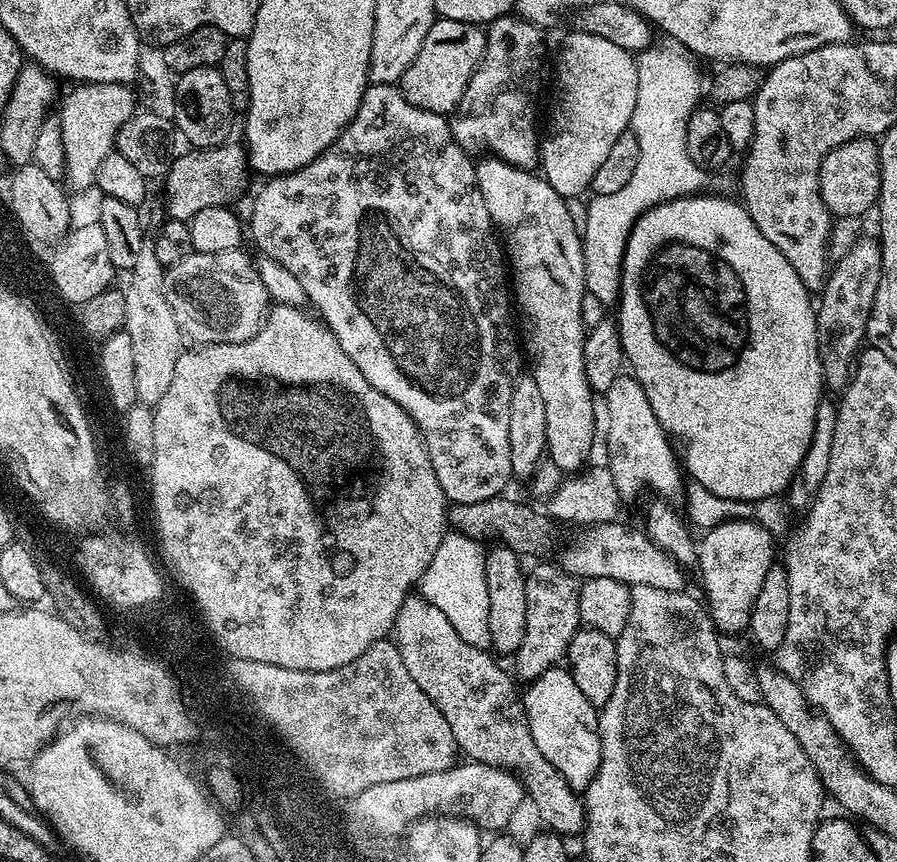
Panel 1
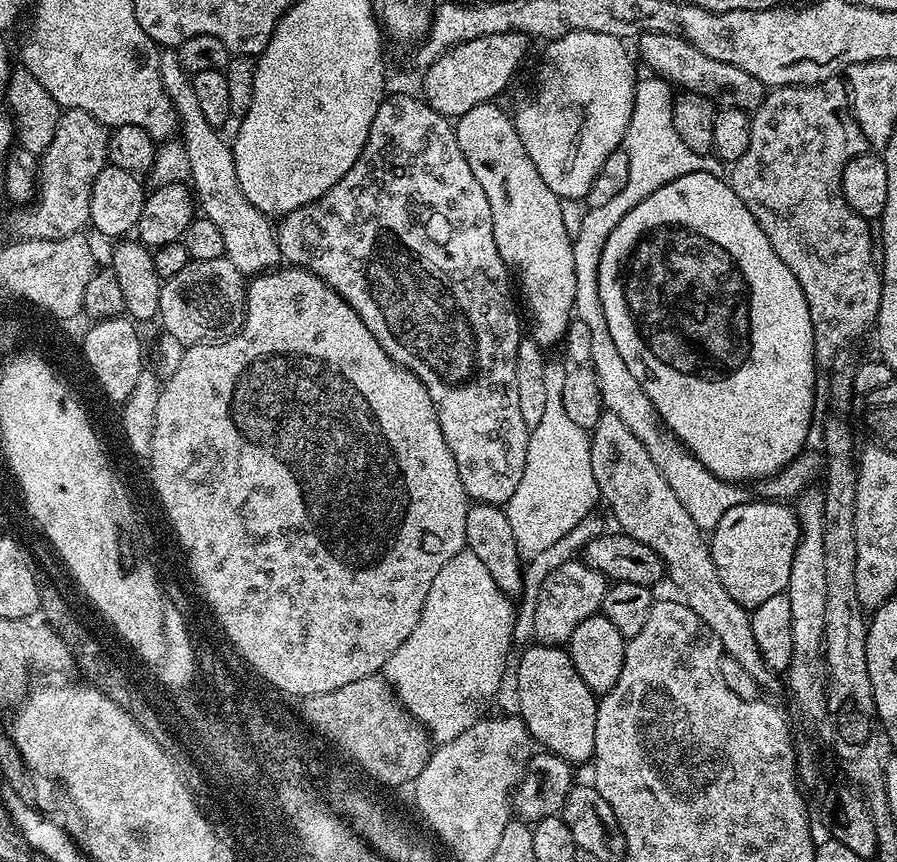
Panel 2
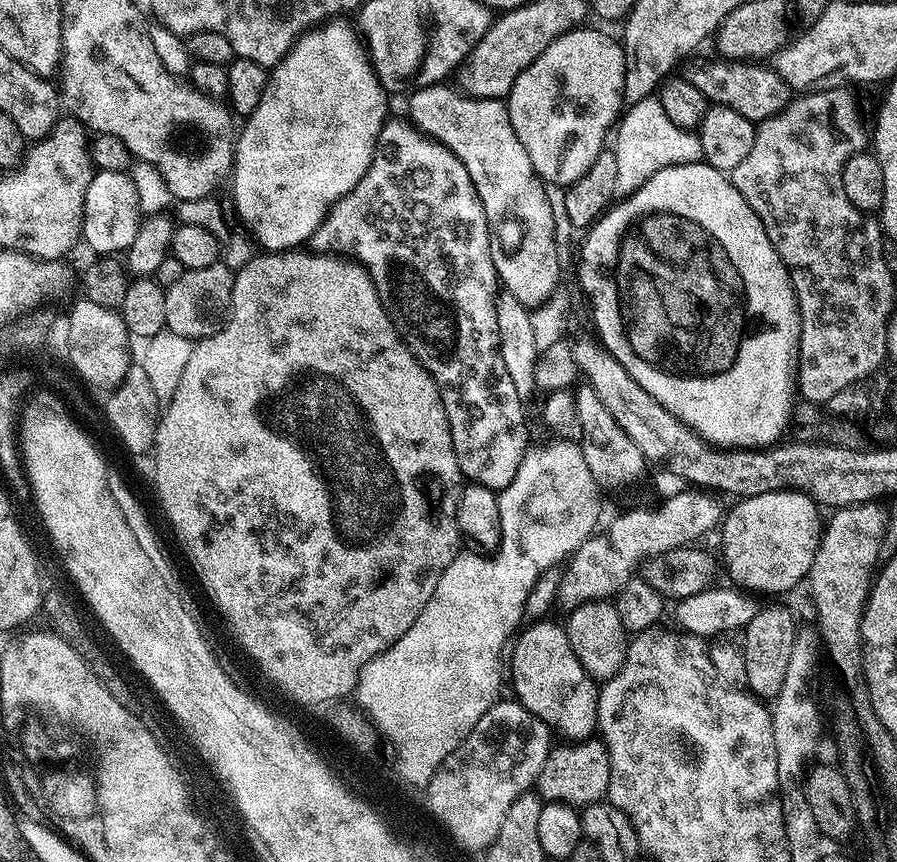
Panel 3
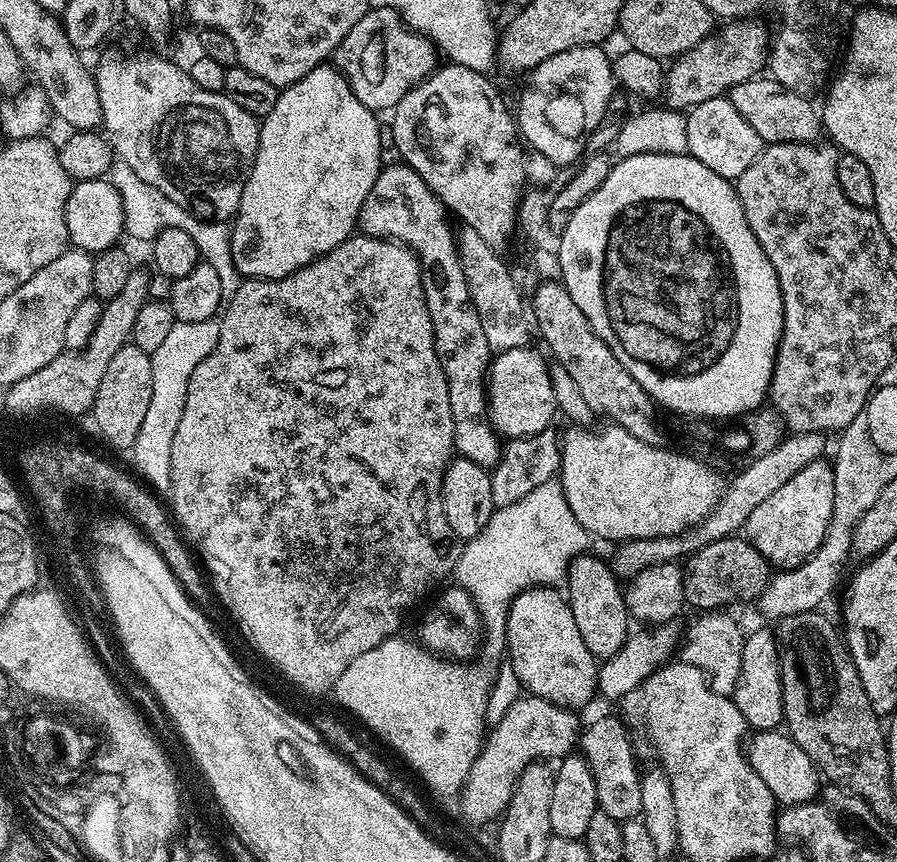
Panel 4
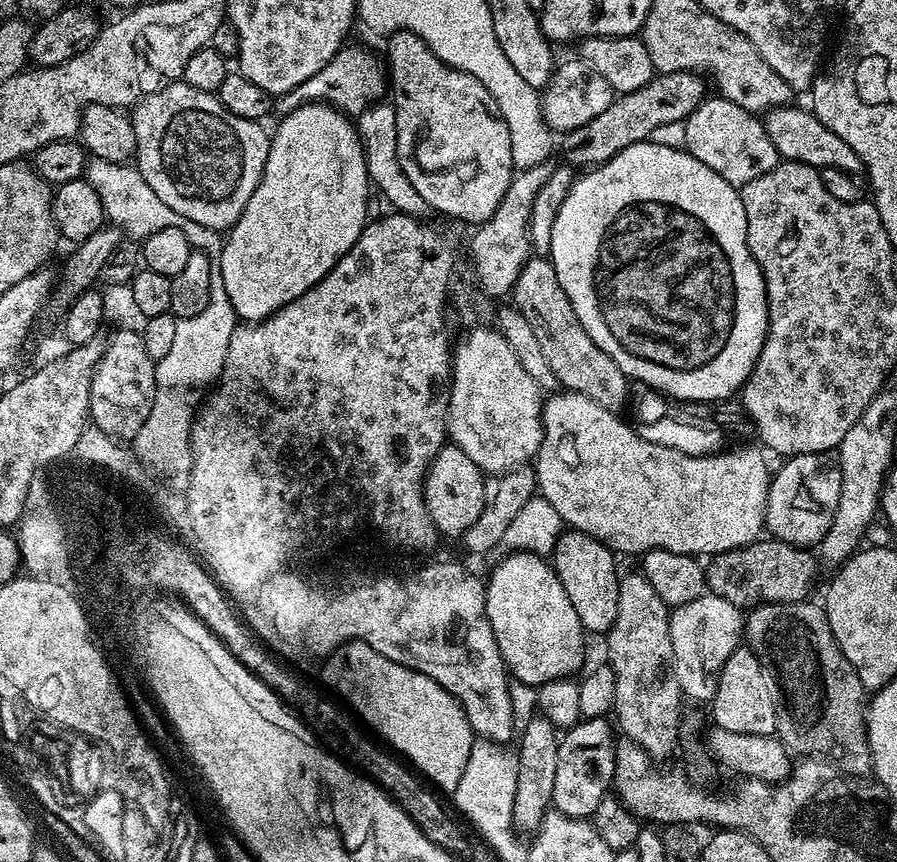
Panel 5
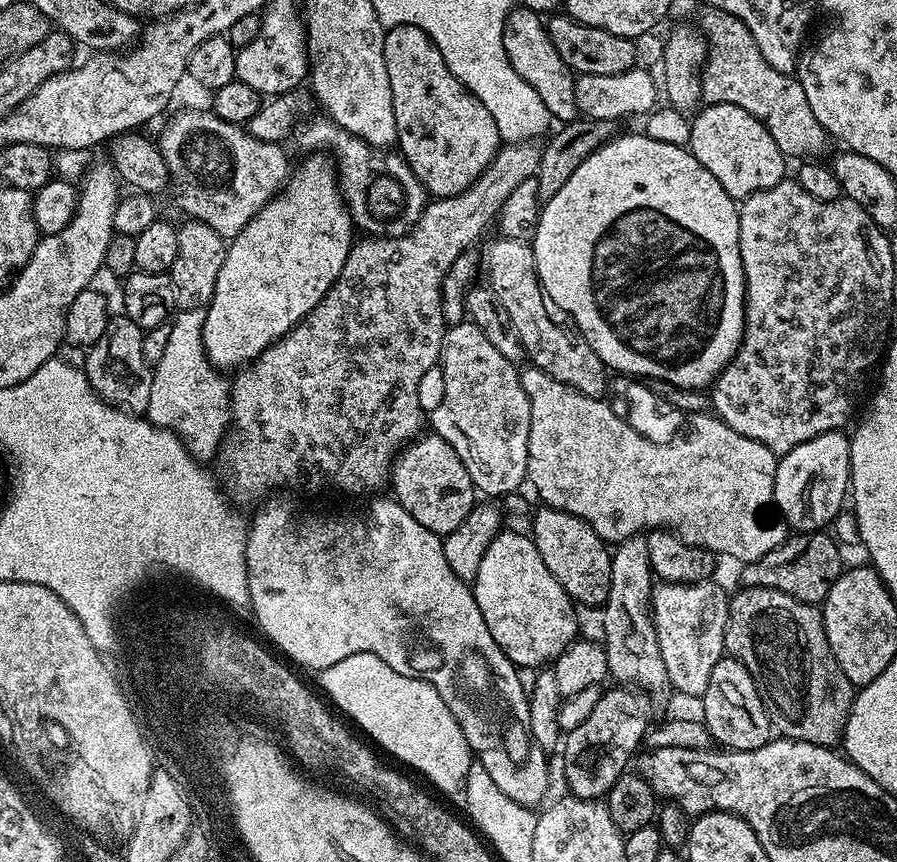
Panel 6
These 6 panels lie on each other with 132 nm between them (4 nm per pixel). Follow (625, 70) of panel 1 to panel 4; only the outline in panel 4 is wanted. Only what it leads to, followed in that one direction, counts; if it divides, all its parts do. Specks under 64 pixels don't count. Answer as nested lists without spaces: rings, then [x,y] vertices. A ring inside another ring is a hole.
[[[594,44],[562,50],[562,54],[554,54],[554,58],[546,58],[546,62],[533,68],[527,77],[520,109],[514,112],[519,135],[531,151],[546,154],[557,166],[575,165],[581,159],[582,152],[572,148],[572,143],[588,137],[610,110],[614,77],[612,60],[604,50]]]

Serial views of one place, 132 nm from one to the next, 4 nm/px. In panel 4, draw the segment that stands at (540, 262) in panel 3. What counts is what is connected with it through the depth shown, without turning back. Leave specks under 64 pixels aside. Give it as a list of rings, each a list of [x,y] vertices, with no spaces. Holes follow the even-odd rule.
[[[451,62],[445,63],[445,65],[445,68],[444,65],[437,67],[436,71],[433,72],[428,79],[421,82],[421,84],[414,85],[414,87],[396,103],[396,107],[391,113],[391,116],[393,115],[392,144],[396,147],[397,154],[400,155],[397,157],[420,175],[422,182],[426,182],[426,186],[430,186],[430,190],[444,203],[445,208],[448,209],[449,213],[451,213],[455,219],[457,216],[463,226],[475,230],[475,232],[479,233],[479,236],[482,237],[483,241],[488,242],[492,248],[500,250],[503,249],[503,244],[511,238],[512,232],[514,236],[514,233],[517,231],[518,213],[520,211],[522,197],[526,191],[526,181],[524,178],[525,149],[518,139],[518,125],[510,108],[508,112],[507,106],[504,105],[504,100],[500,97],[499,90],[484,77],[485,73],[483,71],[475,72],[466,66]]]

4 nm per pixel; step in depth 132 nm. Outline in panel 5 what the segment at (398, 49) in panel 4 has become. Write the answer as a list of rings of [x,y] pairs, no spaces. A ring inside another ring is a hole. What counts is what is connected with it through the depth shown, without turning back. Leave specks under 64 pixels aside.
[[[345,46],[330,58],[330,62],[326,62],[326,66],[322,66],[322,70],[318,70],[318,74],[314,74],[314,78],[306,78],[306,82],[294,90],[275,97],[274,108],[277,113],[287,114],[303,104],[323,102],[345,114],[359,114],[383,97],[380,95],[384,88],[386,92],[386,68],[383,63],[376,64],[375,54],[364,48]]]

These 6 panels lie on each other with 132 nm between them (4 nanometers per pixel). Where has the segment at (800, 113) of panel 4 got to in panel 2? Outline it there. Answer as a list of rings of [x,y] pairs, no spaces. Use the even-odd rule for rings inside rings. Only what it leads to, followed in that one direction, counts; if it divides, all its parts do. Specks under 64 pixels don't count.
[[[645,32],[639,37],[639,63],[648,67],[651,75],[667,80],[677,89],[702,94],[707,100],[718,102],[720,108],[741,108],[746,113],[753,113],[766,95],[766,86],[754,78],[754,74],[746,74],[739,66],[730,66],[730,62],[718,62],[718,58],[710,58],[710,54],[702,54],[698,46],[681,36],[671,36],[665,32]]]

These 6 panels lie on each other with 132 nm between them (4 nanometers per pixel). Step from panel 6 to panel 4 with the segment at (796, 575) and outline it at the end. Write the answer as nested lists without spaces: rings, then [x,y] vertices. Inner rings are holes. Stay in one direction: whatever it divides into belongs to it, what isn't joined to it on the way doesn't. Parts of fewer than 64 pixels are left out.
[[[743,535],[727,536],[702,546],[687,557],[684,569],[684,598],[696,610],[724,610],[727,604],[755,601],[770,579],[770,565]]]

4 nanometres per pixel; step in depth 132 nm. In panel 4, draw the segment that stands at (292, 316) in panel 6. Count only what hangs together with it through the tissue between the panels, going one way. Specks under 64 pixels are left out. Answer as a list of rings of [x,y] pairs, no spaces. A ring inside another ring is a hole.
[[[321,66],[310,70],[310,74],[306,74],[301,80],[288,85],[281,91],[278,102],[274,102],[274,110],[270,110],[270,114],[263,117],[256,157],[252,163],[250,174],[246,178],[246,186],[242,190],[242,202],[238,206],[234,223],[231,225],[234,266],[238,266],[241,277],[250,280],[281,280],[294,274],[298,269],[305,268],[311,260],[317,260],[330,250],[334,250],[334,246],[338,246],[357,231],[362,202],[366,202],[366,194],[370,194],[382,167],[380,124],[376,120],[379,120],[377,113],[362,106],[362,102],[358,102],[358,98],[344,81],[342,73],[332,66]]]

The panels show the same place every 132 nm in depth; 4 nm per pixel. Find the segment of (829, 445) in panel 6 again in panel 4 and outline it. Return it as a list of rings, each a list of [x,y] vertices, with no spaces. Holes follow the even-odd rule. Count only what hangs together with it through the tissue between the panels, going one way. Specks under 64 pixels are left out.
[[[813,458],[786,486],[770,494],[750,514],[746,539],[766,558],[773,569],[796,568],[822,546],[834,510],[834,474],[829,461]]]

